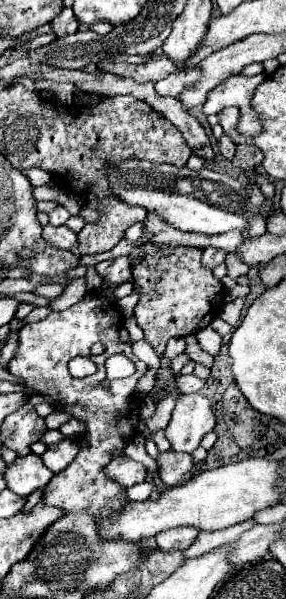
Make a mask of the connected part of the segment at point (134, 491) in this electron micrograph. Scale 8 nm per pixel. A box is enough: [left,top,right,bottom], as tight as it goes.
[126,483,152,501]

